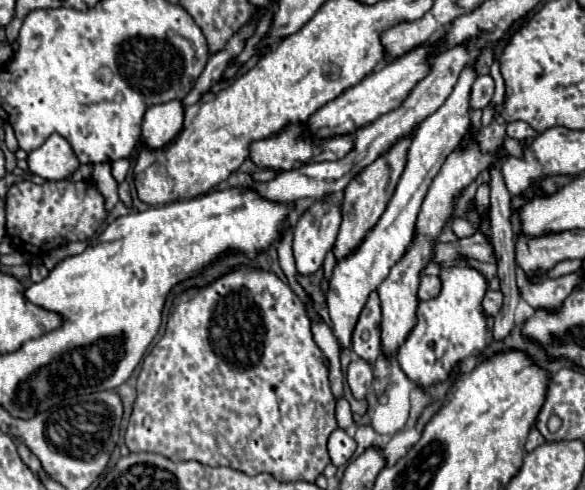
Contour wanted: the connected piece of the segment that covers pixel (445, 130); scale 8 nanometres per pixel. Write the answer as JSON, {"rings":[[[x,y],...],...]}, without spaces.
{"rings":[[[467,64],[463,68],[459,82],[453,88],[451,96],[431,116],[427,116],[419,124],[417,134],[407,152],[405,170],[397,182],[397,188],[385,208],[383,216],[349,256],[335,262],[335,268],[333,268],[333,274],[329,280],[329,290],[327,290],[327,306],[329,306],[331,320],[333,320],[333,334],[341,348],[349,348],[351,332],[355,328],[355,322],[357,322],[369,294],[383,282],[383,278],[387,278],[389,270],[401,260],[407,246],[411,244],[415,220],[417,220],[421,202],[423,202],[433,178],[439,174],[443,162],[459,146],[459,142],[463,140],[463,136],[467,134],[467,130],[471,126],[469,94],[471,94],[471,86],[473,86],[475,78],[477,78],[475,66]]]}

